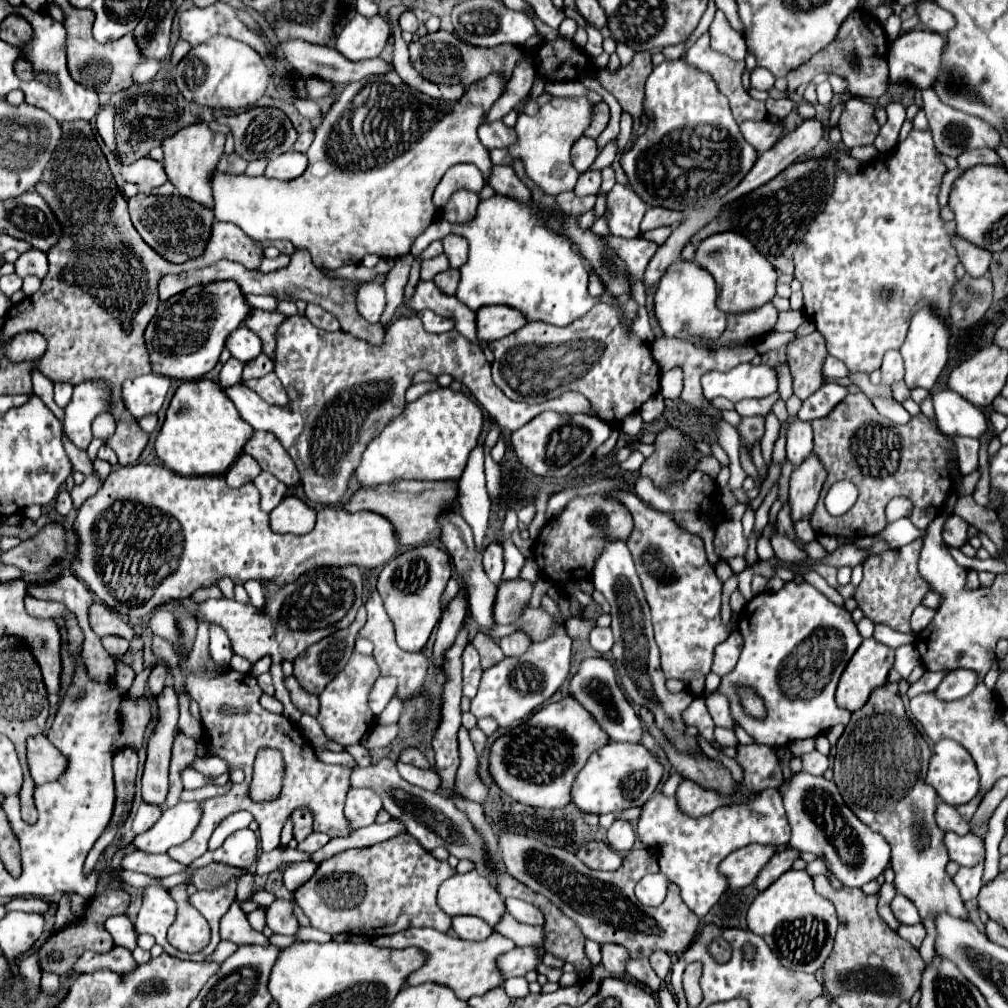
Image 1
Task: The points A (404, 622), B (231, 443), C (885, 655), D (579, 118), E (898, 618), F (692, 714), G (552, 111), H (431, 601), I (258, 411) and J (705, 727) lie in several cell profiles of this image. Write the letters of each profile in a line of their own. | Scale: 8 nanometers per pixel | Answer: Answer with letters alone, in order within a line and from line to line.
A H
B
C
D G
E
F J
I

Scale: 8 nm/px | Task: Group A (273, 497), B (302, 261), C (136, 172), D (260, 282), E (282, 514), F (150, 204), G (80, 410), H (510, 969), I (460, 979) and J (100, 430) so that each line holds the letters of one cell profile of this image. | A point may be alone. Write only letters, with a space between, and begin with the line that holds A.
A
B D
C
E
F
G
H
I
J

